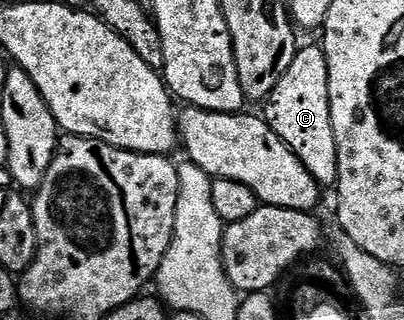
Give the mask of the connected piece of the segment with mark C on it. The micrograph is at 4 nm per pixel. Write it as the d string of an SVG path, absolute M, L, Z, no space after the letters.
M317 44L299 48L298 54L292 59L292 67L284 71L280 83L270 92L264 102L264 120L270 125L270 130L290 148L304 163L304 167L318 181L319 186L333 186L338 179L338 148L334 138L334 124L330 114L330 79L328 77L328 63L326 53Z

